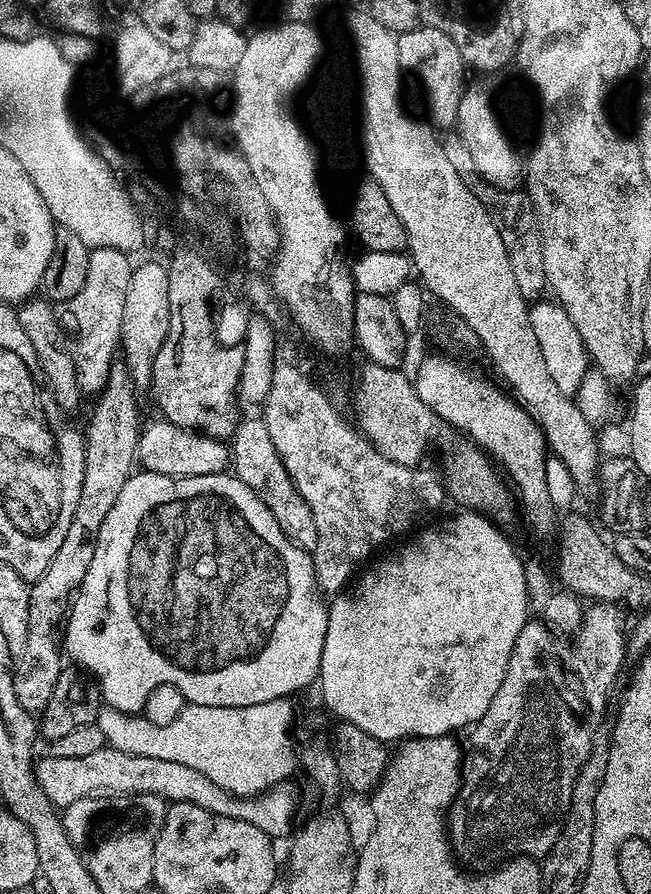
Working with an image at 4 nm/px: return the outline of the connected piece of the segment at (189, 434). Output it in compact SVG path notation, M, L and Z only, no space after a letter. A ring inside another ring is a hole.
M156 418L153 424L143 425L136 447L139 467L146 472L167 476L217 476L227 473L232 463L229 445L213 436L205 436L186 428L174 426L169 420Z

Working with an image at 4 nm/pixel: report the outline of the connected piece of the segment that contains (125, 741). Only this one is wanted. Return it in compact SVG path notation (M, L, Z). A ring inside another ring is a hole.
M291 699L258 702L258 706L242 706L241 708L223 708L222 706L202 706L188 704L166 726L154 726L143 715L119 712L107 706L101 707L96 716L96 725L104 733L107 747L122 750L122 754L142 754L146 758L162 758L165 762L180 762L182 766L190 766L190 770L198 770L222 790L235 796L249 797L272 788L275 784L283 784L289 779L292 767L297 767L298 752L294 747L294 720L292 724Z

